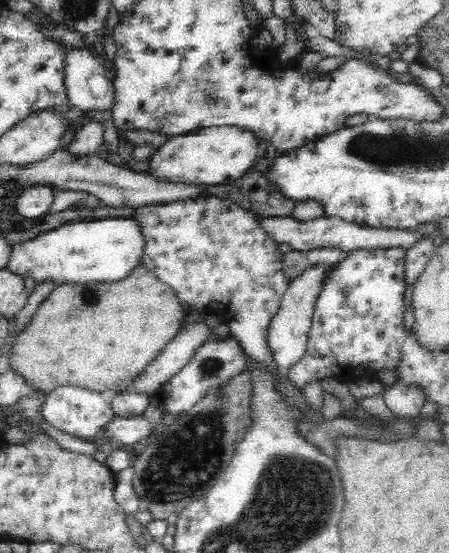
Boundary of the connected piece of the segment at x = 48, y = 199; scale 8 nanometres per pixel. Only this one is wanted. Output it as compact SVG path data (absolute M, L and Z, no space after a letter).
M31 185L17 197L17 213L26 219L35 220L50 210L54 200L52 185Z

